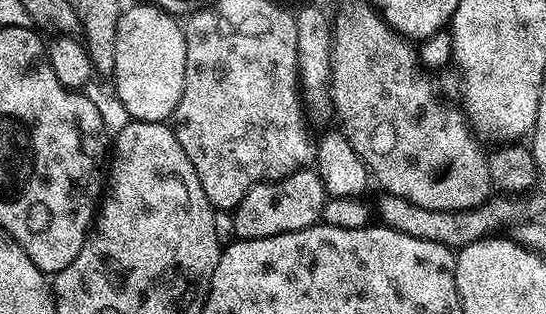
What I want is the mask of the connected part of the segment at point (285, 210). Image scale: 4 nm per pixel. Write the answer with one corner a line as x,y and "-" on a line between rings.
312,167
299,169
281,181
262,180
246,191
242,203
238,203
232,213
235,236
239,240
249,241
308,229
321,220
325,200
323,181

